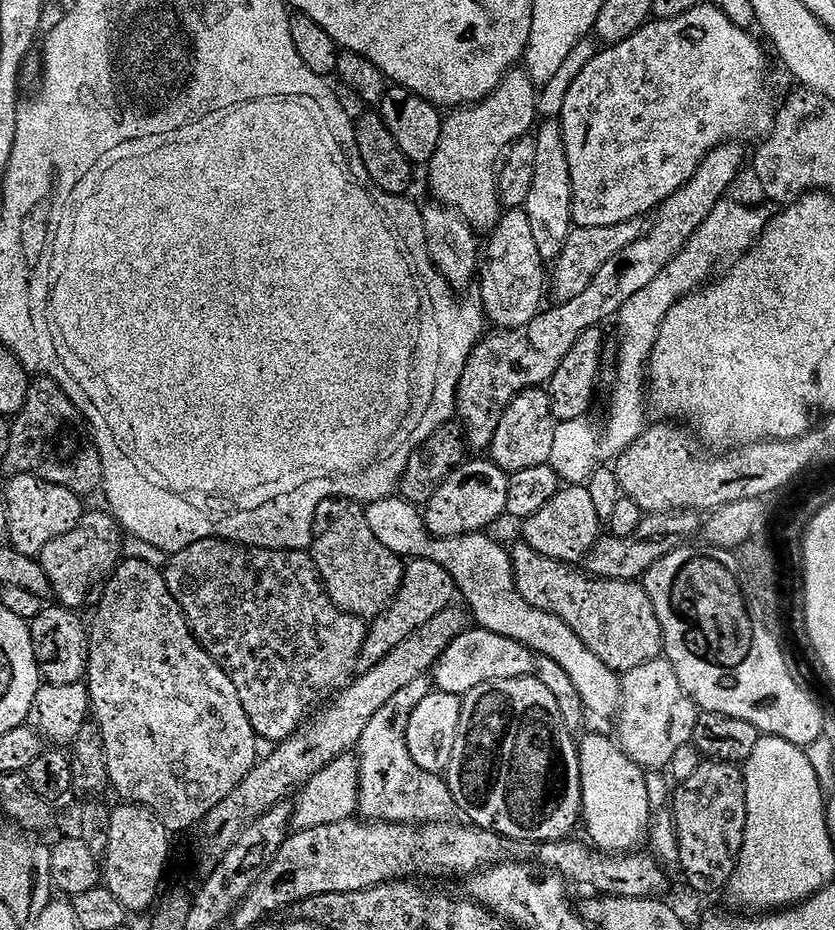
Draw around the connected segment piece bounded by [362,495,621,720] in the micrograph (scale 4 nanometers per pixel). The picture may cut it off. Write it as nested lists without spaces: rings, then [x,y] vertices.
[[[399,495],[367,505],[363,512],[363,523],[370,526],[374,538],[378,538],[378,542],[382,542],[382,546],[386,546],[386,550],[393,552],[396,557],[408,562],[438,562],[438,566],[450,574],[462,600],[464,596],[463,603],[479,627],[502,634],[502,638],[514,638],[514,642],[521,644],[525,650],[562,666],[578,690],[584,711],[589,717],[608,720],[619,713],[621,677],[585,646],[582,638],[578,638],[570,626],[566,626],[558,617],[530,606],[522,594],[518,594],[512,573],[512,557],[507,547],[504,549],[488,534],[434,538],[424,525],[421,509]]]

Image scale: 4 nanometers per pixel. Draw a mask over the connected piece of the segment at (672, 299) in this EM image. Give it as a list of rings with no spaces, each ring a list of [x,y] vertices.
[[[721,199],[720,203],[714,206],[714,210],[710,210],[706,222],[698,226],[698,230],[692,235],[690,242],[686,242],[674,262],[670,262],[670,266],[666,266],[666,270],[662,270],[662,274],[658,274],[658,278],[654,278],[654,282],[650,282],[646,290],[638,290],[638,294],[634,294],[634,298],[630,298],[630,302],[622,306],[618,317],[620,344],[618,343],[614,369],[616,385],[612,388],[612,405],[608,408],[604,433],[600,436],[598,429],[584,428],[584,420],[559,422],[554,430],[554,447],[550,449],[548,463],[560,475],[565,485],[587,485],[588,479],[599,468],[614,462],[643,434],[646,427],[644,404],[646,408],[648,361],[652,359],[654,342],[658,338],[658,330],[666,314],[670,314],[672,307],[680,300],[705,287],[721,271],[720,264],[735,264],[741,256],[751,252],[759,244],[761,234],[768,227],[769,213],[728,199]]]

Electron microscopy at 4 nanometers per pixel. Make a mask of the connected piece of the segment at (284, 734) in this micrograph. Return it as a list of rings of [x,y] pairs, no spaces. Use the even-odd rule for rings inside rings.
[[[199,540],[186,550],[175,553],[163,569],[164,580],[168,583],[174,602],[184,612],[184,617],[192,627],[196,640],[214,658],[214,662],[234,682],[234,690],[238,690],[238,698],[242,698],[242,710],[246,710],[246,718],[250,718],[250,726],[255,730],[261,741],[283,742],[300,727],[309,715],[308,707],[319,702],[323,696],[331,697],[337,690],[345,687],[353,679],[357,671],[356,664],[360,660],[360,651],[364,648],[366,624],[359,616],[351,616],[337,606],[324,589],[316,563],[307,551],[285,552],[279,548],[254,548],[233,544],[228,540]]]

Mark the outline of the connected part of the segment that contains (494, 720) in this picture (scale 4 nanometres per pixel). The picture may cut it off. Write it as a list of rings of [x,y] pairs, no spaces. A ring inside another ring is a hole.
[[[536,674],[522,678],[502,678],[498,682],[482,682],[482,686],[474,686],[465,694],[460,702],[460,721],[458,722],[458,738],[454,738],[454,754],[450,758],[450,766],[446,773],[448,788],[452,791],[452,803],[457,809],[464,811],[463,819],[467,823],[496,832],[511,840],[519,840],[530,844],[545,844],[551,840],[566,840],[582,820],[580,810],[580,758],[577,745],[565,729],[560,719],[559,704],[554,695],[543,686]]]

